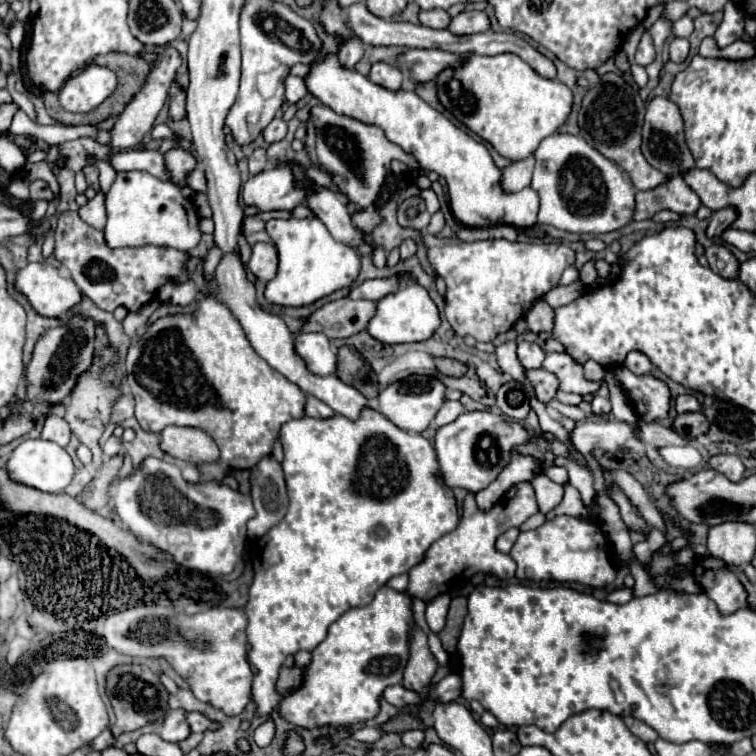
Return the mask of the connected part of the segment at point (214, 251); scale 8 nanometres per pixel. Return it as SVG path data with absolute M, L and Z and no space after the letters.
M210 248L210 250L208 250L208 254L206 254L206 258L204 258L204 264L202 264L204 280L210 280L210 278L214 276L214 270L216 270L220 258L222 258L222 254L220 254L218 248Z

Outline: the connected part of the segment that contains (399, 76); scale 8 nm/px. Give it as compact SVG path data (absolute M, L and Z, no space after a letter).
M378 62L372 66L370 70L370 80L378 86L384 86L388 90L400 90L402 88L402 80L404 80L404 74L392 66L392 64L384 64L384 62Z

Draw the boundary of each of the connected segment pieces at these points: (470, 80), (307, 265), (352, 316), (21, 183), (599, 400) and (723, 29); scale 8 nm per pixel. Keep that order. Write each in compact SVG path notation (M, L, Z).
M504 52L498 56L466 54L462 60L462 66L446 68L436 76L436 94L440 104L448 112L452 112L458 122L468 126L482 140L490 142L500 156L512 162L528 158L546 136L558 132L558 128L566 122L572 110L572 92L568 86L564 86L558 80L542 78L520 56L514 56L510 52Z
M318 218L268 220L266 232L278 250L278 274L266 284L266 300L280 306L306 306L330 292L348 288L360 274L360 256L342 242L336 242Z
M334 300L312 312L304 320L302 332L322 332L330 340L348 338L366 328L368 320L374 316L374 310L376 302L370 300Z
M14 178L10 184L8 184L8 192L12 196L18 196L18 198L28 198L28 182L24 178Z
M594 396L594 400L590 402L592 412L600 414L600 416L608 416L610 414L610 400L602 398L602 396Z
M728 2L724 8L724 20L718 26L716 34L714 34L714 42L718 48L726 48L728 44L740 40L744 30L744 16L742 12L734 6L734 2Z

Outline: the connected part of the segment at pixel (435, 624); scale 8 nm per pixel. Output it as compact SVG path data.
M448 594L436 596L432 602L428 602L426 622L428 622L428 628L430 628L434 634L438 634L438 632L442 630L442 620L446 620L448 604L450 604L450 596L448 596Z

